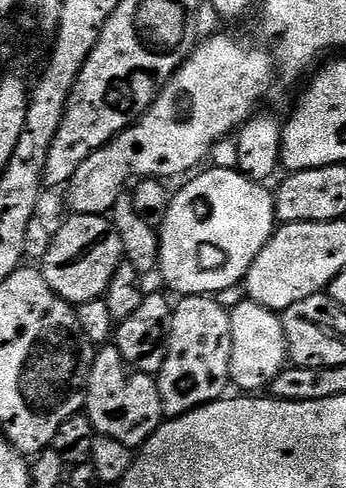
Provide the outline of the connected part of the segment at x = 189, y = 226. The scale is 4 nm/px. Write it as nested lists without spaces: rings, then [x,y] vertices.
[[[236,168],[204,170],[193,176],[198,178],[190,177],[190,182],[178,194],[176,191],[170,197],[167,220],[159,228],[159,274],[169,281],[170,288],[177,296],[221,296],[224,290],[231,289],[236,282],[238,285],[251,268],[255,256],[259,256],[261,249],[268,244],[279,222],[275,194],[272,189],[268,190],[268,185],[253,182]]]

